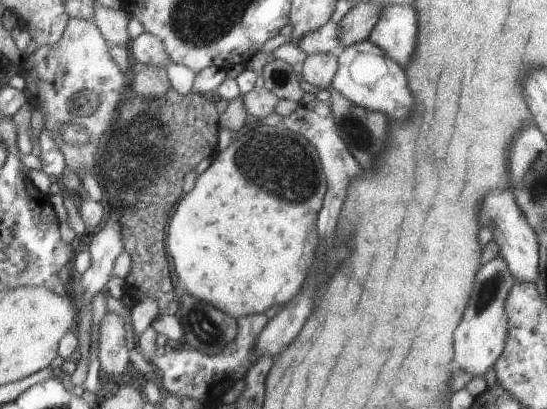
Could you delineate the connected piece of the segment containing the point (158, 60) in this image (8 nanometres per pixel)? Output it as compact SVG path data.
M143 32L127 45L127 55L137 63L149 64L165 69L169 63L161 41L150 33Z

